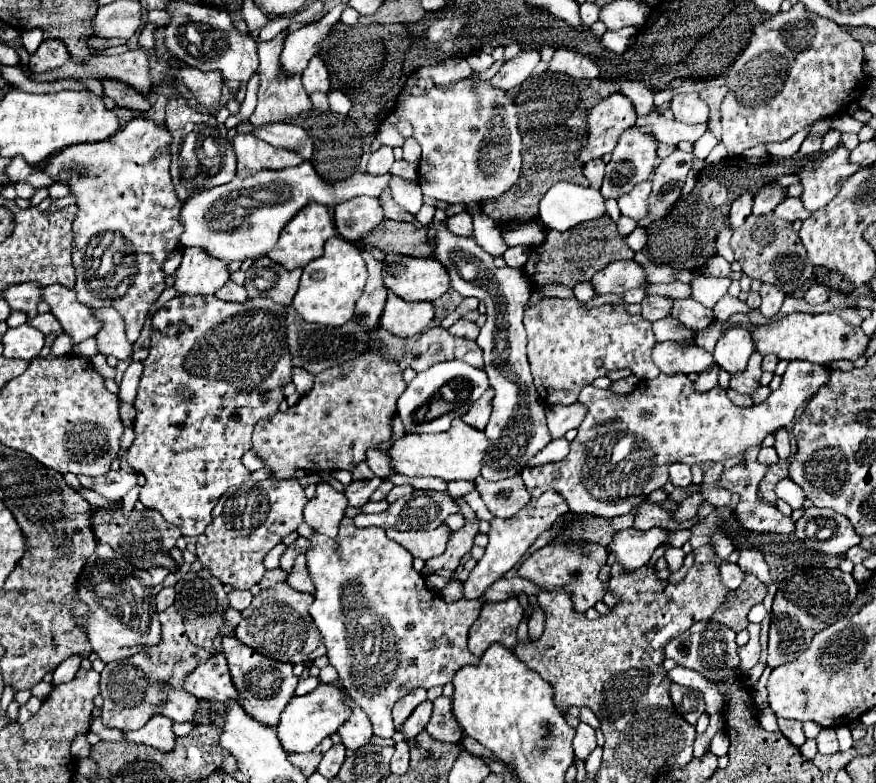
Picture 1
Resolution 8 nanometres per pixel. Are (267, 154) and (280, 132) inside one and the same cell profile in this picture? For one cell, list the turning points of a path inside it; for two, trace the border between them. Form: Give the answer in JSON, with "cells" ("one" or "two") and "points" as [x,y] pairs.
{"cells":"two","points":[[238,134],[251,134],[257,137],[257,139],[266,141],[269,145],[292,149],[300,153],[306,160]]}

